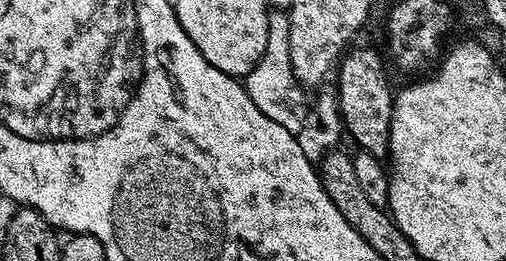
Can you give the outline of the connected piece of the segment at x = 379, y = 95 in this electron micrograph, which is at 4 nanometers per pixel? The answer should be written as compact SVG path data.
M354 49L341 58L336 69L336 86L338 90L339 111L342 114L342 123L345 132L358 144L357 148L364 153L371 153L373 157L385 158L390 152L390 124L394 110L395 94L390 93L390 77L386 74L387 62L374 49Z

